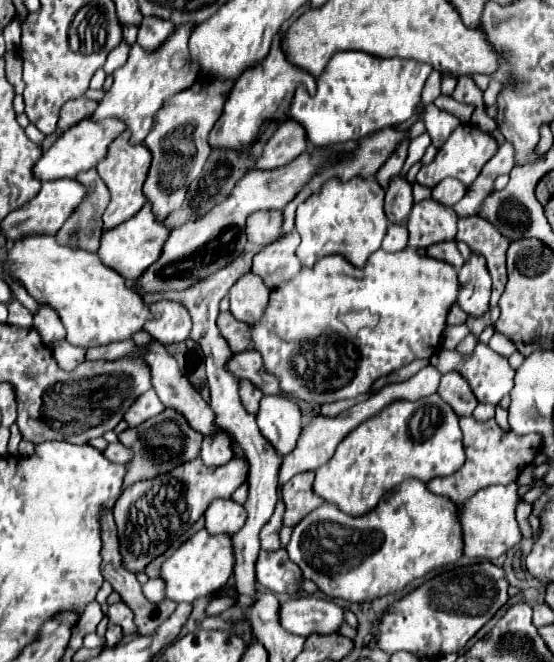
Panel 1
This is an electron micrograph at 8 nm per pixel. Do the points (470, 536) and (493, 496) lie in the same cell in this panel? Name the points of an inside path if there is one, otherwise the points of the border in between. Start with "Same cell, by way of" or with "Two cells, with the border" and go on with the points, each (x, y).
Same cell, by way of (489, 515)

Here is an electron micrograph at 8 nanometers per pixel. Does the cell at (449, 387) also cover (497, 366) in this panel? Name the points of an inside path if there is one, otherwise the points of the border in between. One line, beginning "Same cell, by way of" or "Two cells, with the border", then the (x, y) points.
Two cells, with the border (441, 375), (451, 373), (452, 371), (459, 373), (468, 382), (479, 404)

